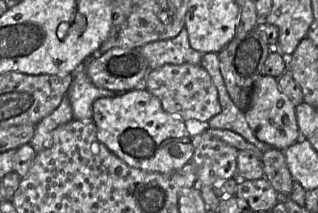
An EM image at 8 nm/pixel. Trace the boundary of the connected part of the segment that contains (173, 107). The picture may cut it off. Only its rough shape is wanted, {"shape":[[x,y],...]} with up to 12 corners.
{"shape":[[165,64],[145,89],[167,113],[208,122],[221,111],[200,64]]}

